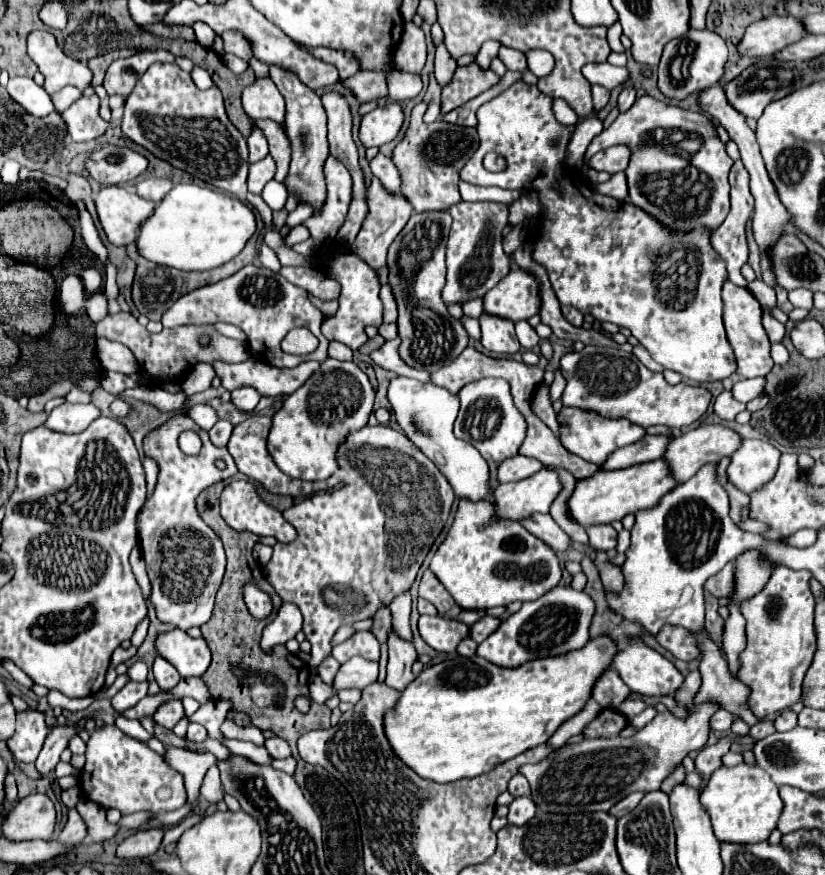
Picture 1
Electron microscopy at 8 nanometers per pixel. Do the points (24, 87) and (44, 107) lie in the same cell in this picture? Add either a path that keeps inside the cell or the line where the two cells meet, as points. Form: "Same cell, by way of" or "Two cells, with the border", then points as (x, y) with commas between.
Same cell, by way of (35, 96)

